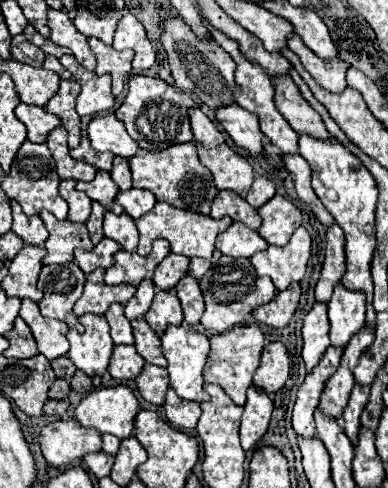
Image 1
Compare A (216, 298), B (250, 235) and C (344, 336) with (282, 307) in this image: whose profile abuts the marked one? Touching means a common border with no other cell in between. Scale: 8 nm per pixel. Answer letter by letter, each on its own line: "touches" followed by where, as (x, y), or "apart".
A: touches (261, 305)
B: apart
C: apart

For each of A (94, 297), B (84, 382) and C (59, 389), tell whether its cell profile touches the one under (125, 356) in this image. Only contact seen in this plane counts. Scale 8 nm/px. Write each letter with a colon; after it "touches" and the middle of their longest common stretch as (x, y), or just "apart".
A: apart
B: apart
C: apart

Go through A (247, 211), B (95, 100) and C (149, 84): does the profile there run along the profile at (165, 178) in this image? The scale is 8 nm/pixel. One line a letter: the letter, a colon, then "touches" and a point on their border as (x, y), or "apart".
A: touches (212, 201)
B: apart
C: touches (166, 147)

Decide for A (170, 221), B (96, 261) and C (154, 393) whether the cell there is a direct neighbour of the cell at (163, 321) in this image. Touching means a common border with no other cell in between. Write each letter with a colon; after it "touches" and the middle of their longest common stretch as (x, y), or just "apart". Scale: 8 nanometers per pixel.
A: apart
B: apart
C: apart

